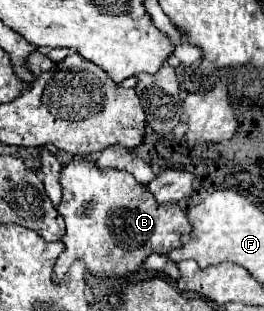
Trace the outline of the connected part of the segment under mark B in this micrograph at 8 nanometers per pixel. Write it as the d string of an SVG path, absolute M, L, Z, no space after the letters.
M70 161L60 175L62 203L58 213L66 221L66 233L60 239L64 251L54 265L52 281L60 285L74 261L84 261L96 279L122 279L130 271L138 271L152 253L166 255L180 245L180 235L190 231L186 213L178 203L160 205L152 193L126 171L96 169L90 161Z

